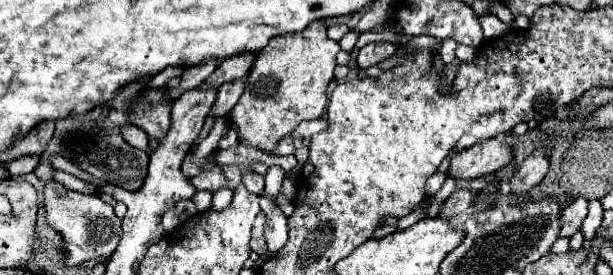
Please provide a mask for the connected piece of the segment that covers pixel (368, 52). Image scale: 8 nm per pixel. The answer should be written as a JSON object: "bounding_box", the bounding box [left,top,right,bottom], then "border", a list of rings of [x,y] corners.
{"bounding_box":[356,42,396,70],"border":[[[392,42],[368,44],[368,46],[364,46],[364,48],[358,52],[358,56],[356,56],[356,66],[366,70],[366,68],[370,68],[370,66],[374,66],[374,64],[382,62],[384,58],[392,56],[394,52],[396,52],[396,46],[394,46]]]}

